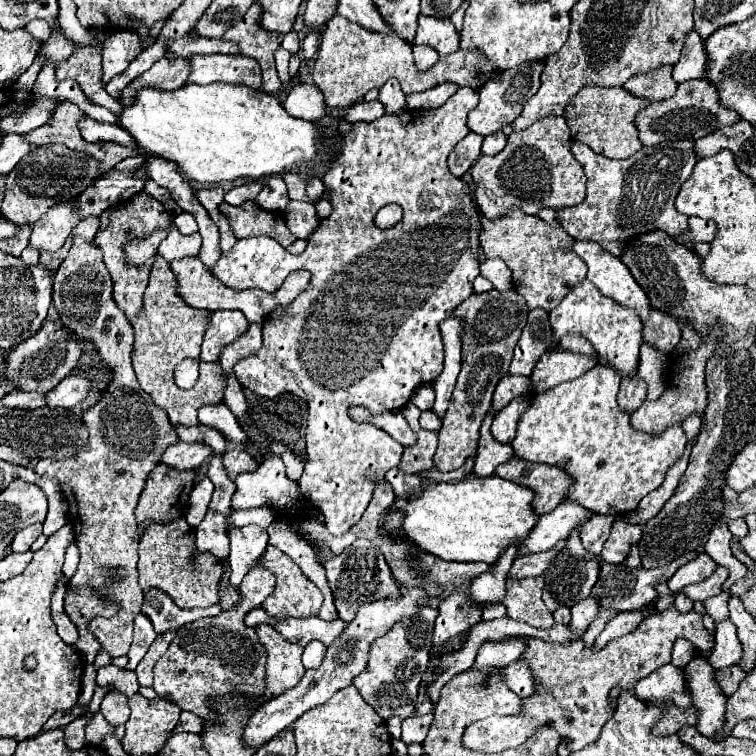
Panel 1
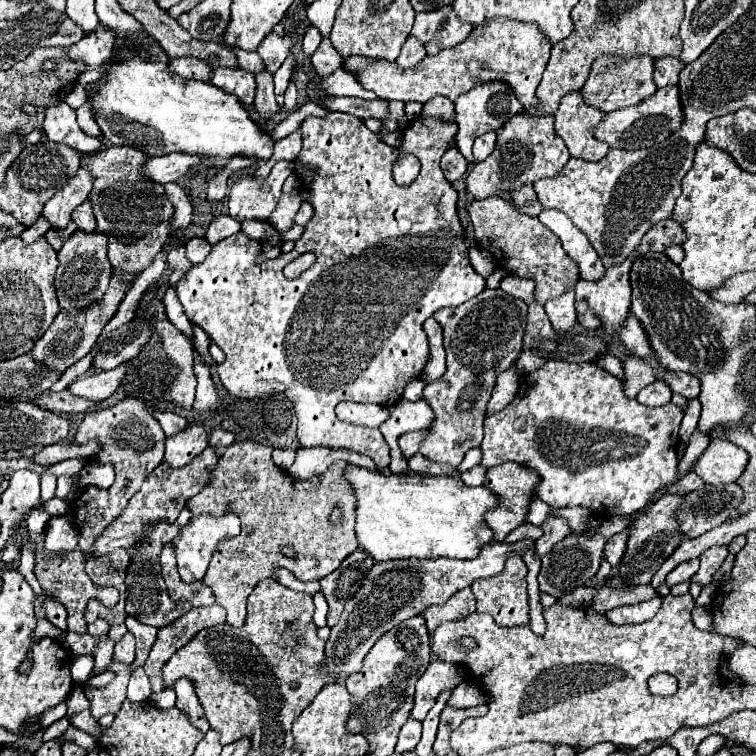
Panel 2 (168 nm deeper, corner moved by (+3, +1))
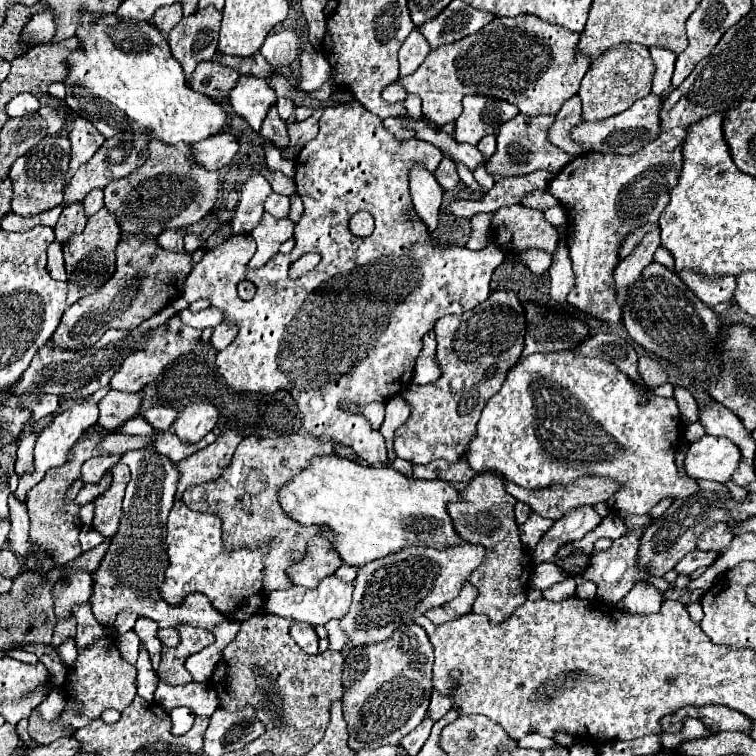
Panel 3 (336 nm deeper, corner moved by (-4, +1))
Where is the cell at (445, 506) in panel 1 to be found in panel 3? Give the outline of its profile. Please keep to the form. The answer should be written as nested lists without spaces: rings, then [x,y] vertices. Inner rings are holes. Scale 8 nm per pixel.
[[[338,455],[314,457],[312,461],[308,461],[308,467],[304,467],[298,475],[294,475],[294,479],[284,483],[284,487],[278,491],[278,503],[282,511],[290,515],[290,519],[294,519],[300,525],[318,525],[320,529],[332,531],[334,547],[340,559],[346,565],[358,565],[358,567],[412,545],[434,549],[460,545],[462,539],[456,535],[452,521],[446,513],[446,505],[456,499],[458,491],[452,489],[446,481],[412,479],[398,473],[392,467],[364,467]]]

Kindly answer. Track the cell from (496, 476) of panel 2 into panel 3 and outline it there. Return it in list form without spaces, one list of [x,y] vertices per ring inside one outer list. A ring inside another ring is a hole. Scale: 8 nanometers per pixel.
[[[482,473],[460,491],[460,503],[448,503],[446,507],[454,523],[454,531],[458,531],[462,541],[482,545],[486,551],[490,551],[490,555],[486,555],[486,565],[470,573],[470,583],[478,589],[472,611],[488,615],[492,623],[506,621],[512,611],[526,601],[530,575],[534,571],[532,559],[526,559],[522,549],[518,525],[514,521],[514,505],[516,499],[506,493],[504,479],[494,473]]]

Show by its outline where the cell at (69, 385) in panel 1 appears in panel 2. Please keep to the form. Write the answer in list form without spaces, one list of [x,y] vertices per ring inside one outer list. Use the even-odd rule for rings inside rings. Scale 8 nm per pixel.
[[[119,365],[111,371],[101,371],[95,375],[79,377],[75,383],[71,383],[67,387],[67,391],[71,391],[71,395],[75,395],[75,397],[101,401],[101,399],[107,399],[109,395],[113,395],[113,391],[121,383],[123,375],[125,375],[125,365]]]

